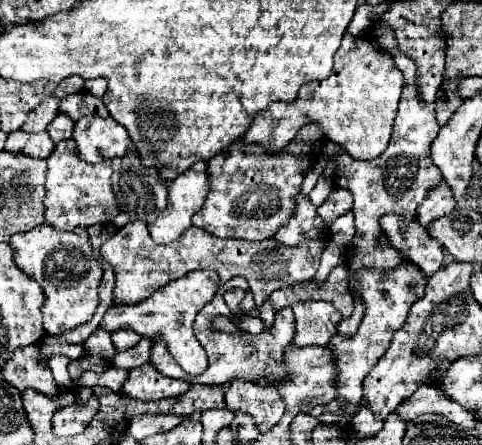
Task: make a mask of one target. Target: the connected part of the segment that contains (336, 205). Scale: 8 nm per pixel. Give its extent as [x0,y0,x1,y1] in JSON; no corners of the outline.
[318,187,352,229]

